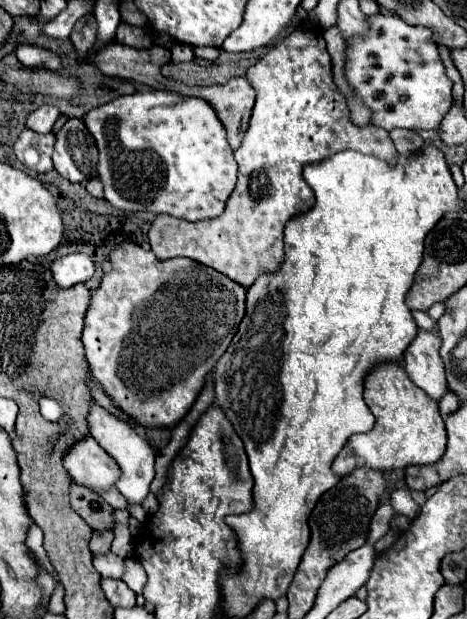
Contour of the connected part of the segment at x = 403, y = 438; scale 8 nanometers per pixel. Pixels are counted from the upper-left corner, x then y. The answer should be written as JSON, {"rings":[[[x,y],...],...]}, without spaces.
{"rings":[[[381,362],[371,368],[365,378],[365,402],[375,414],[375,426],[365,434],[353,434],[347,442],[363,464],[375,470],[391,470],[411,464],[433,464],[443,456],[447,432],[439,404],[419,386],[411,384],[403,364]]]}

